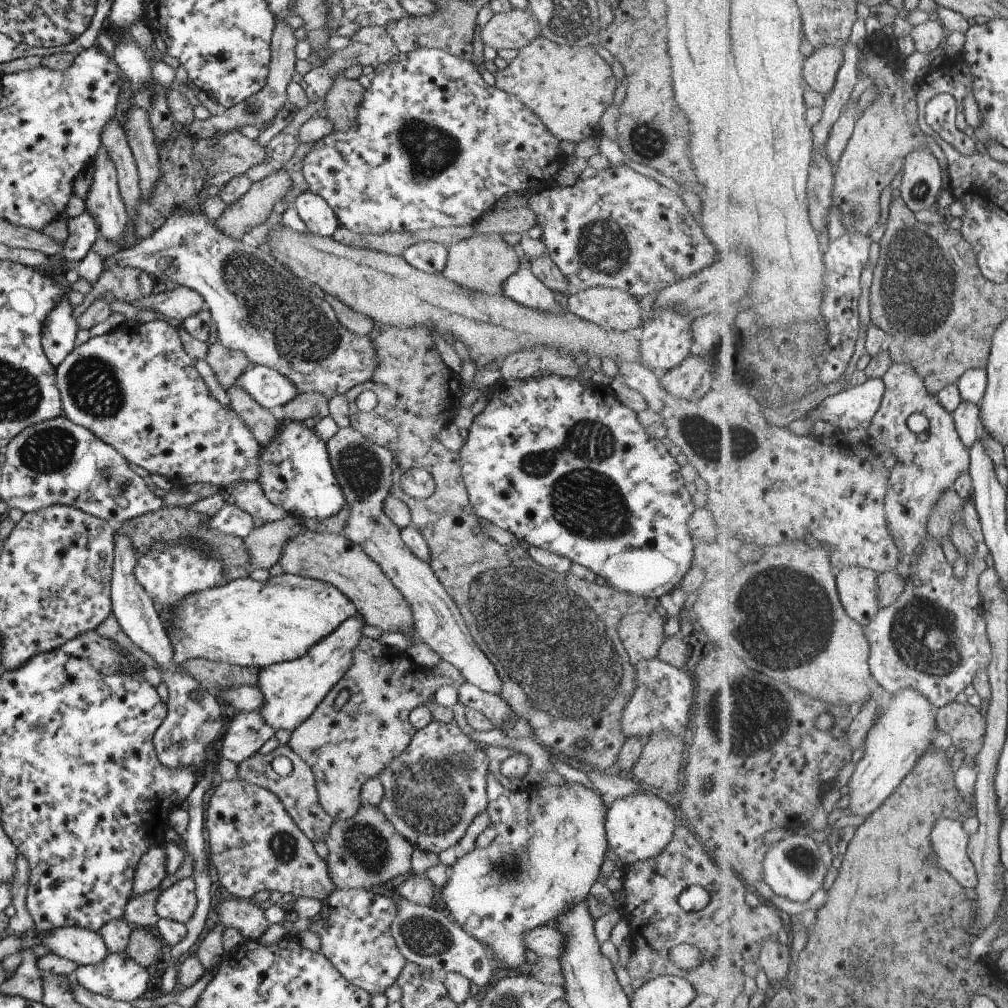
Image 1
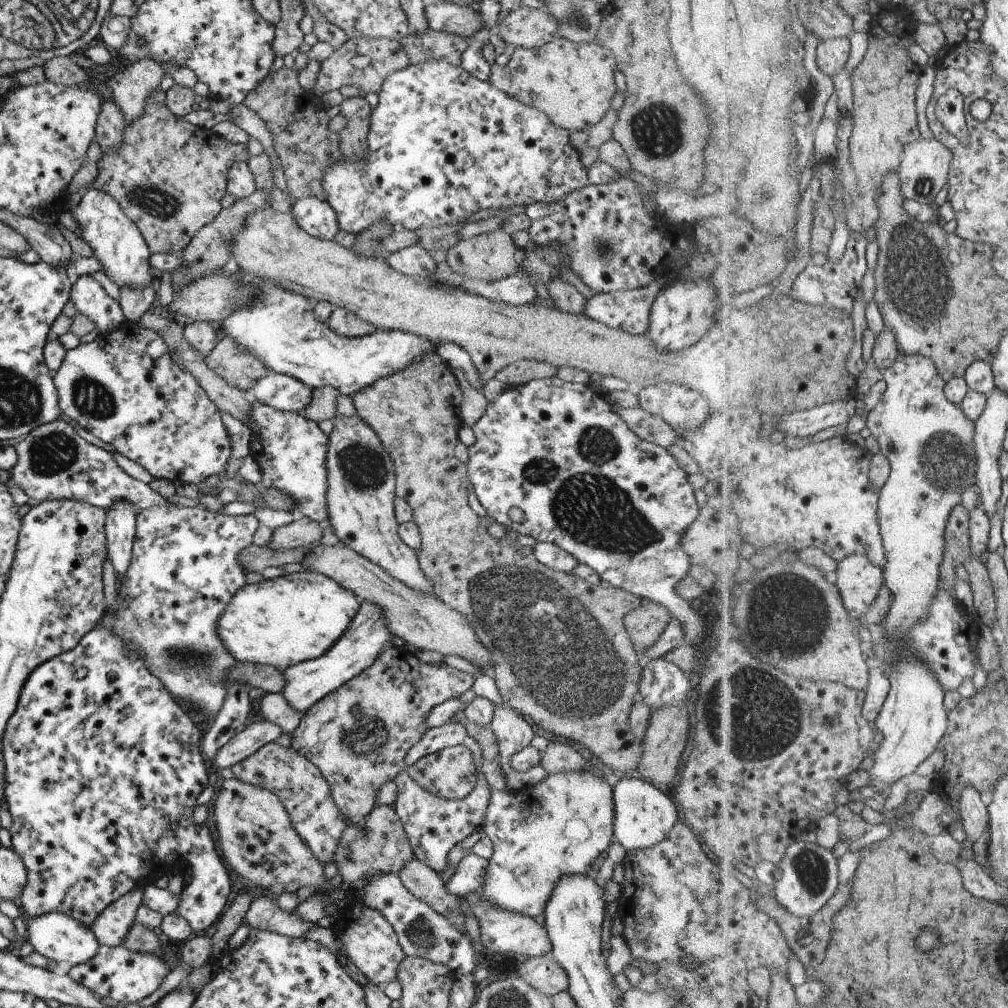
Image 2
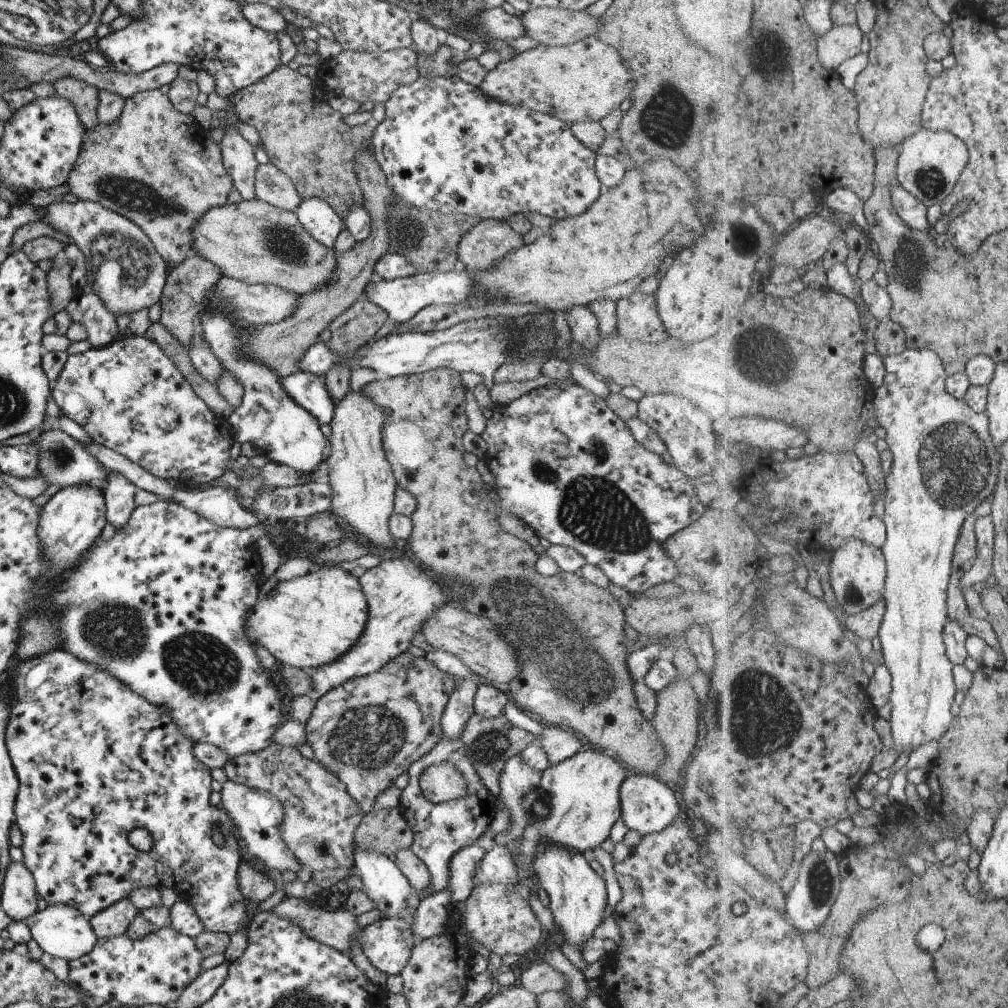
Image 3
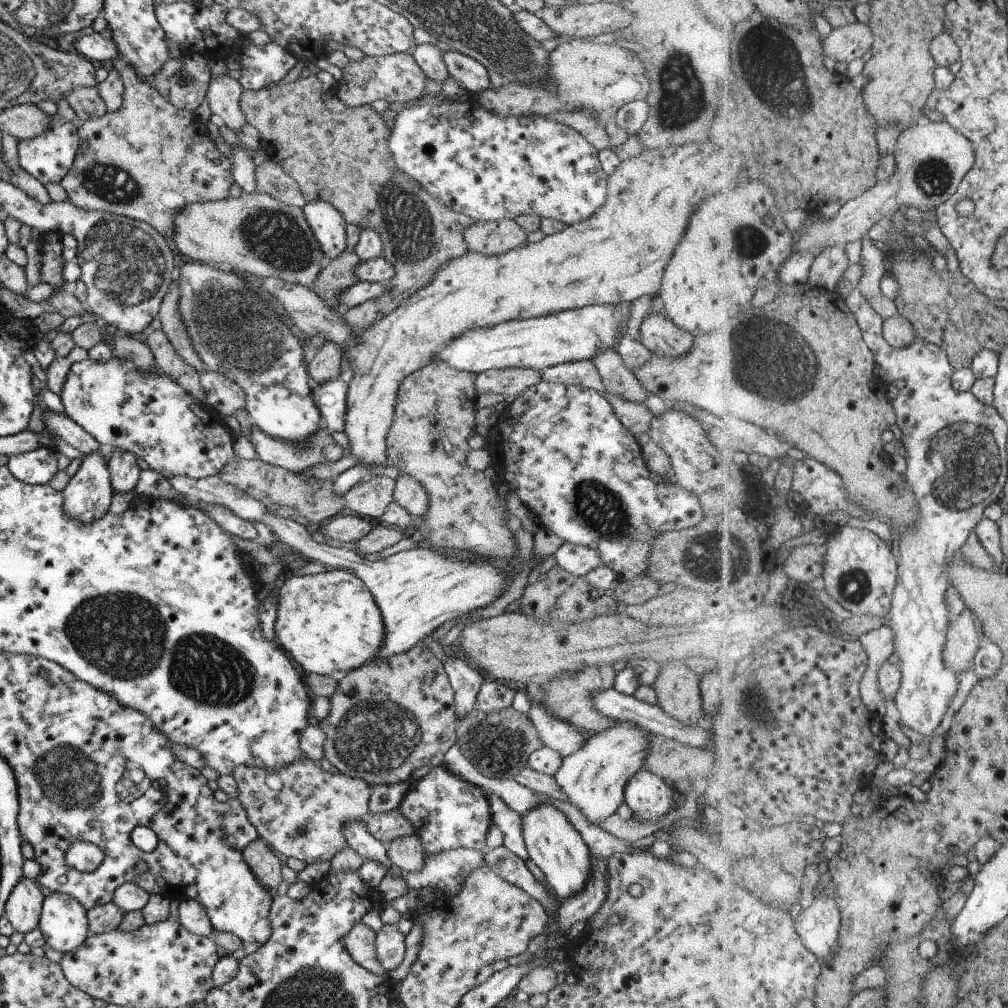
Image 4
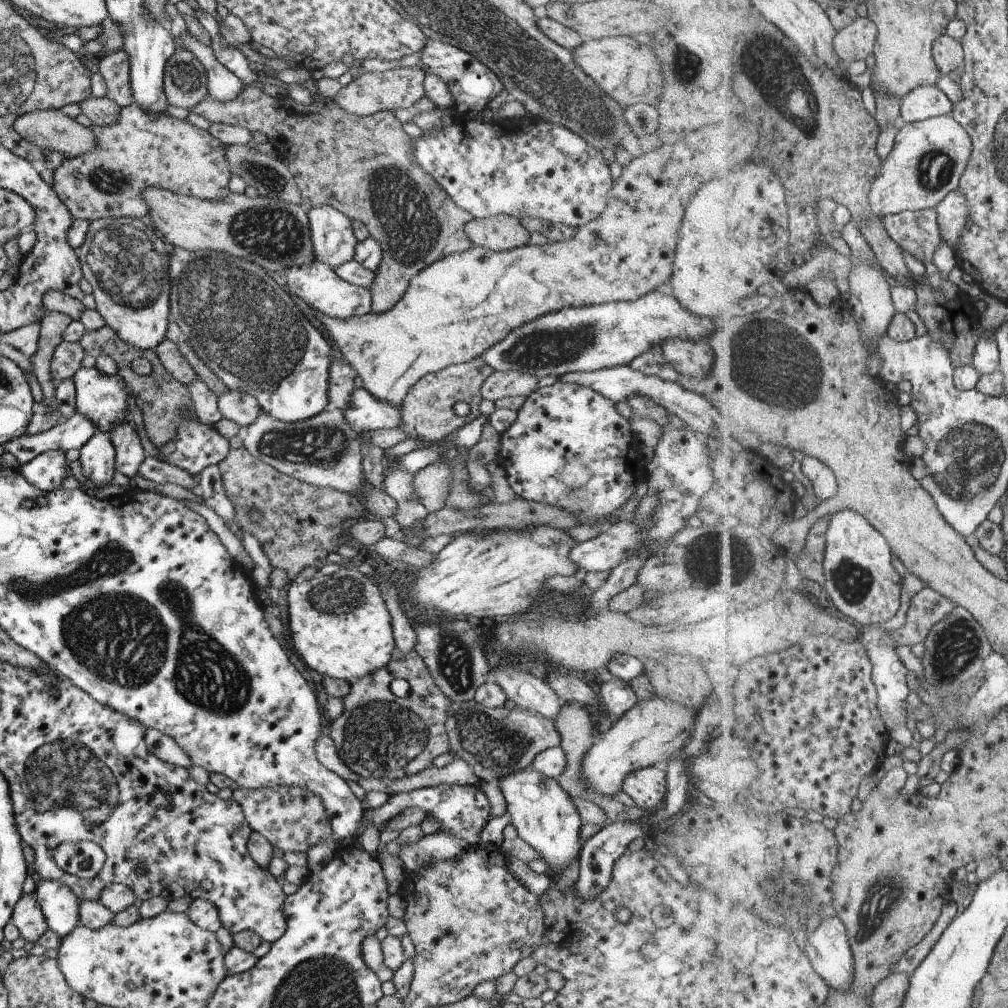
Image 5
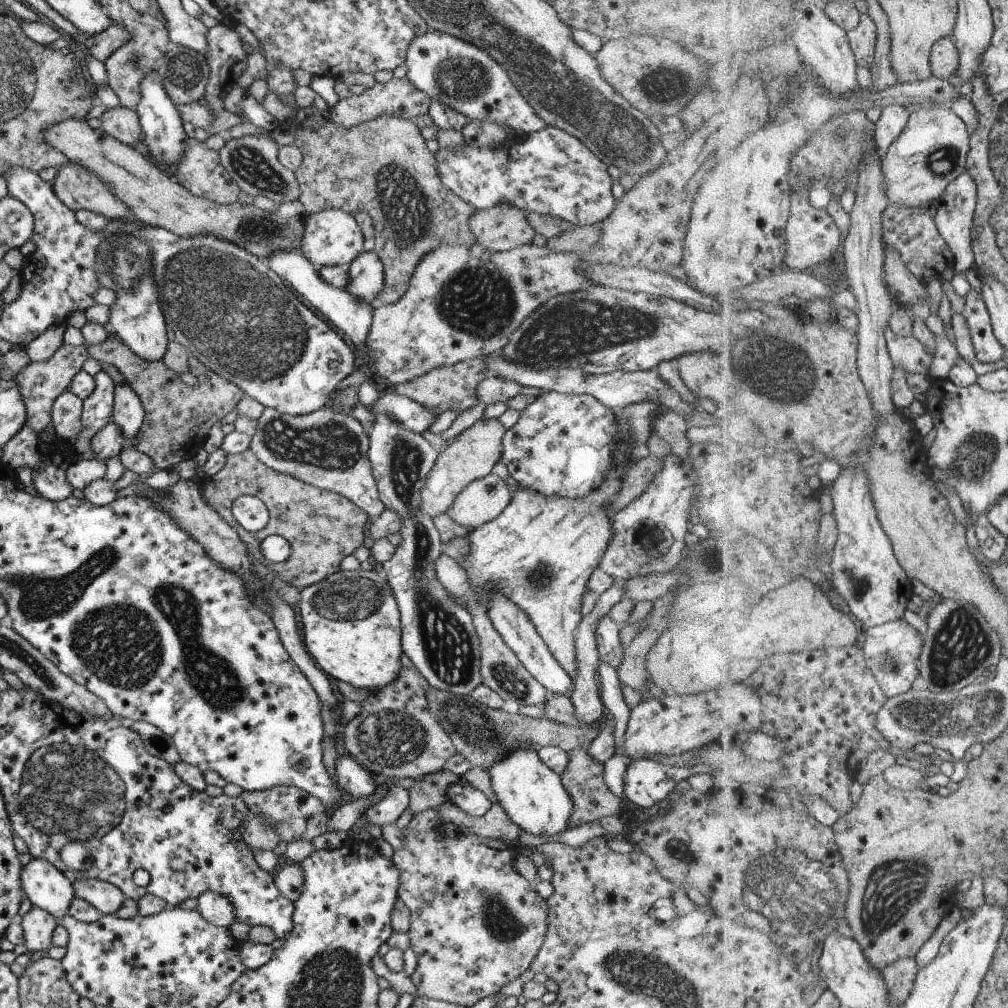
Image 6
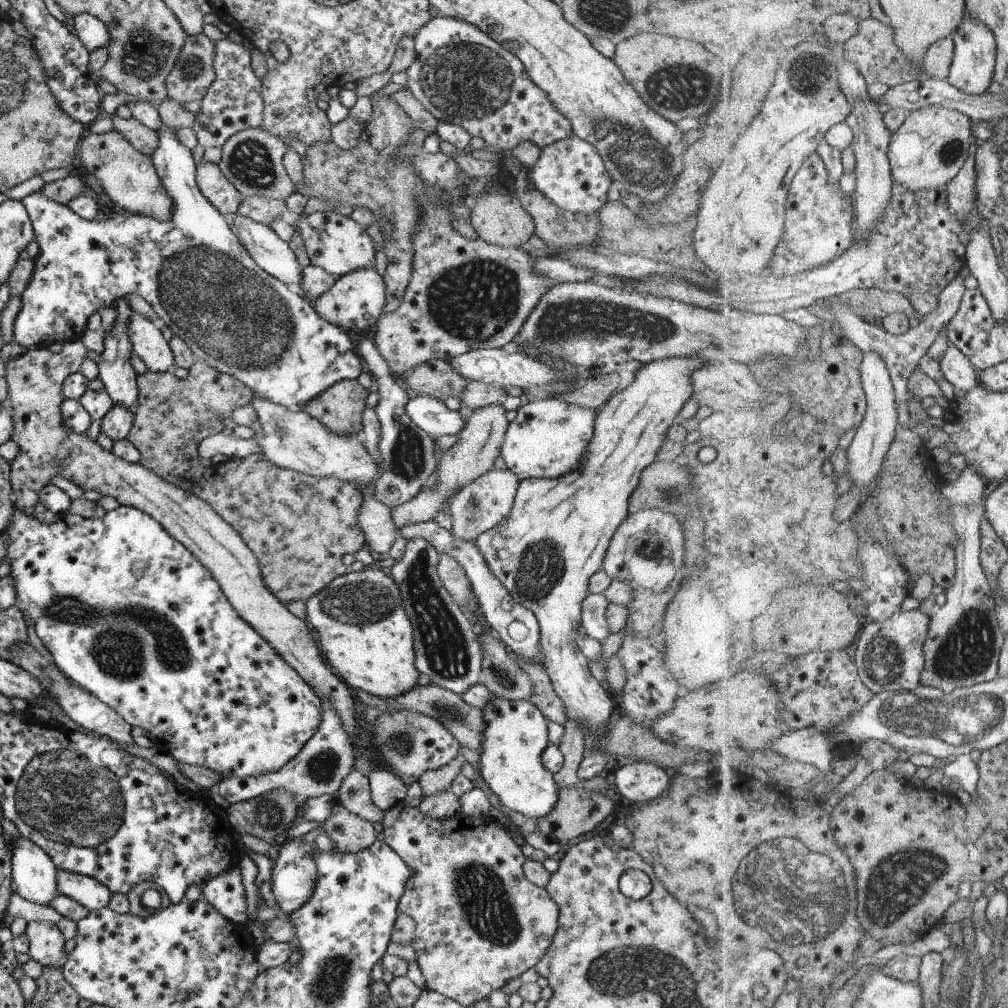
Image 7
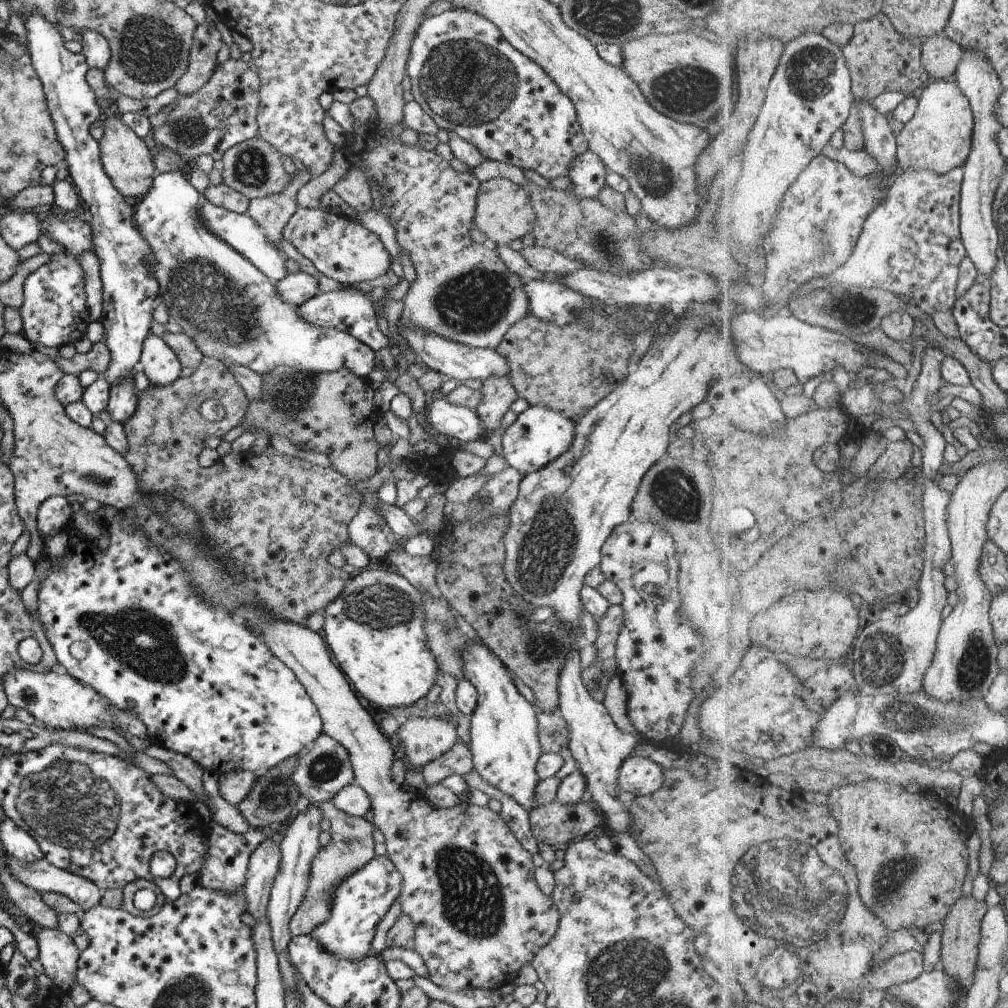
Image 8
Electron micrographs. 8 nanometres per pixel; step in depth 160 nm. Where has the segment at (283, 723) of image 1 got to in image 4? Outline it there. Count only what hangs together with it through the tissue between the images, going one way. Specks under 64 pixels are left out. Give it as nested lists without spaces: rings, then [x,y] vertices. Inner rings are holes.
[[[175,475],[168,482],[176,493],[186,498],[208,504],[221,504],[242,520],[264,524],[276,540],[296,550],[306,560],[321,562],[333,570],[348,570],[357,576],[361,584],[369,590],[383,622],[382,644],[374,657],[377,660],[403,654],[419,645],[423,638],[431,635],[444,622],[497,600],[509,584],[509,575],[511,578],[514,575],[495,568],[490,560],[479,562],[449,558],[446,554],[424,545],[383,559],[360,556],[354,550],[324,542],[315,535],[308,534],[300,523],[271,515],[259,500],[254,500],[235,486],[223,482],[219,476],[193,480],[187,476]]]

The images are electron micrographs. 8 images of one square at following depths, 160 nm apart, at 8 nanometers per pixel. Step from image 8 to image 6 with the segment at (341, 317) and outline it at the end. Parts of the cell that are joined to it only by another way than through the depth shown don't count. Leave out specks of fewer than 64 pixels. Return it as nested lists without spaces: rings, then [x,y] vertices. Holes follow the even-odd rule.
[[[373,250],[363,251],[349,263],[348,283],[344,289],[357,301],[371,305],[380,295],[384,285],[382,264]]]

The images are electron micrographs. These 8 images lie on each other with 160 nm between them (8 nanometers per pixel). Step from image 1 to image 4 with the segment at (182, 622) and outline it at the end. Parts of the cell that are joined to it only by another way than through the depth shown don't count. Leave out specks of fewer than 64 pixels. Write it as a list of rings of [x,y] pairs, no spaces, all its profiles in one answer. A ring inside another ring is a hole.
[[[329,570],[313,575],[285,574],[283,584],[277,590],[277,603],[273,632],[274,642],[300,666],[301,672],[327,675],[335,670],[349,673],[372,660],[383,640],[383,622],[381,614],[369,594],[369,590],[361,584],[348,570]]]

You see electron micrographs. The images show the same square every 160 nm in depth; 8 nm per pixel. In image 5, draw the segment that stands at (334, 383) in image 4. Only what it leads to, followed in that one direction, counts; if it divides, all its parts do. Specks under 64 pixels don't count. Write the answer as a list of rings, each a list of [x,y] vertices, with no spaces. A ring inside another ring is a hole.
[[[354,388],[350,404],[341,414],[345,422],[359,434],[377,428],[397,428],[402,424],[399,407],[379,400],[365,389],[359,388]]]

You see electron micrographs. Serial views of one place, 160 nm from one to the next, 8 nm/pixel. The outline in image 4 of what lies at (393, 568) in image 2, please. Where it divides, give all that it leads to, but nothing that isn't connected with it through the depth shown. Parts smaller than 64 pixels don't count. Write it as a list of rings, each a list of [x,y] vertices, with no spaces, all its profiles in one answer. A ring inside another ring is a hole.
[[[691,142],[691,144],[683,144],[679,147],[667,147],[663,149],[644,149],[639,155],[633,156],[632,158],[627,158],[620,162],[618,169],[608,176],[606,179],[606,196],[605,201],[587,220],[582,222],[577,222],[574,224],[569,224],[563,230],[552,234],[551,236],[545,236],[543,240],[539,242],[524,243],[520,248],[515,248],[510,252],[505,252],[504,254],[497,256],[483,256],[477,254],[477,252],[469,252],[459,258],[453,258],[449,260],[447,264],[441,264],[437,270],[435,270],[435,278],[425,284],[423,288],[419,288],[417,292],[414,292],[408,299],[401,302],[400,306],[397,306],[392,312],[389,312],[381,320],[375,322],[372,327],[367,328],[367,330],[361,332],[360,336],[351,336],[351,331],[349,326],[345,324],[343,320],[342,310],[333,310],[329,308],[319,296],[317,296],[309,287],[303,287],[300,285],[285,283],[279,288],[275,288],[275,278],[266,277],[265,282],[263,282],[263,291],[267,294],[273,294],[271,296],[284,309],[284,317],[287,319],[289,324],[294,324],[299,326],[299,329],[303,334],[307,336],[323,336],[324,341],[335,342],[340,350],[347,352],[345,357],[348,360],[348,367],[353,371],[353,377],[350,382],[347,382],[347,394],[345,394],[345,420],[343,420],[343,434],[347,437],[348,449],[352,457],[358,459],[357,465],[369,465],[369,464],[380,464],[383,465],[387,462],[385,454],[385,436],[391,427],[391,422],[393,421],[393,406],[395,406],[395,396],[397,396],[397,386],[401,384],[401,380],[411,374],[413,370],[425,366],[425,364],[430,364],[435,358],[435,352],[439,352],[445,344],[449,344],[449,340],[453,340],[455,336],[459,336],[461,332],[465,330],[471,330],[471,328],[489,328],[489,326],[495,326],[495,324],[501,324],[505,320],[524,320],[527,318],[544,316],[547,314],[552,314],[555,312],[565,311],[568,309],[579,309],[589,305],[605,306],[605,304],[621,304],[621,303],[631,303],[636,298],[640,296],[651,296],[651,294],[656,294],[661,283],[661,276],[663,276],[663,270],[666,263],[669,261],[670,255],[674,252],[677,247],[679,240],[683,236],[683,230],[686,230],[687,222],[689,222],[689,216],[693,212],[693,208],[697,206],[699,200],[703,200],[705,196],[713,194],[715,190],[721,190],[721,188],[735,188],[735,180],[741,172],[741,166],[743,166],[743,154],[741,152],[735,152],[733,148],[731,150],[723,150],[723,148],[717,148],[715,144],[711,142]]]

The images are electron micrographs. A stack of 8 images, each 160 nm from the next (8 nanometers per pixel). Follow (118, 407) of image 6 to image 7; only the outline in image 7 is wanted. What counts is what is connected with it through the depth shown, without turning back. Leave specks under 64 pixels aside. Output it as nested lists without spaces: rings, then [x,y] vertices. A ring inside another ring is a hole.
[[[123,297],[116,298],[111,306],[115,308],[115,319],[113,326],[107,333],[101,333],[103,350],[96,362],[98,368],[98,379],[103,383],[106,393],[115,405],[119,405],[133,411],[137,396],[136,373],[129,365],[129,356],[132,355],[132,344],[128,339],[128,322],[132,314],[131,307]]]

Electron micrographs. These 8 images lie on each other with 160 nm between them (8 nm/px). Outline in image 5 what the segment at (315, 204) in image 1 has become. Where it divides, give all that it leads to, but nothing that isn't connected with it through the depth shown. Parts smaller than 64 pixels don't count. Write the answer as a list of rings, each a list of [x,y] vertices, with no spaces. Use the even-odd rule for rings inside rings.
[[[323,205],[310,208],[306,217],[316,261],[334,269],[352,259],[357,240],[352,233],[352,222],[344,213]]]

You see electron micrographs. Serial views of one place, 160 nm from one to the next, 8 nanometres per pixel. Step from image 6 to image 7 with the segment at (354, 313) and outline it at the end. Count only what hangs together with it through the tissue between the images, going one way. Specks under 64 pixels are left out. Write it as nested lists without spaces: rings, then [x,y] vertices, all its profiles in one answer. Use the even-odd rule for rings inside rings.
[[[236,214],[230,228],[261,270],[287,286],[298,284],[302,268],[287,243],[269,226]],[[370,334],[361,335],[361,337],[363,339],[356,350],[371,371],[373,389],[379,394],[374,412],[381,430],[377,448],[383,458],[380,464],[383,472],[374,482],[374,495],[376,499],[391,508],[393,505],[399,505],[412,499],[423,488],[427,477],[435,470],[433,440],[406,415],[405,405],[410,394],[403,385],[395,382],[395,377],[391,374],[387,363],[371,341]]]

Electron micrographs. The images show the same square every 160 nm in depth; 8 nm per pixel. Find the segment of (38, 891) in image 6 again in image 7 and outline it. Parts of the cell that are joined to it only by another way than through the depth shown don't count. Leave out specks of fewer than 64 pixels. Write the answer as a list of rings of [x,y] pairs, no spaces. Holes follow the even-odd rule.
[[[19,835],[9,841],[10,877],[17,894],[38,905],[47,905],[58,894],[56,866],[29,839]]]

